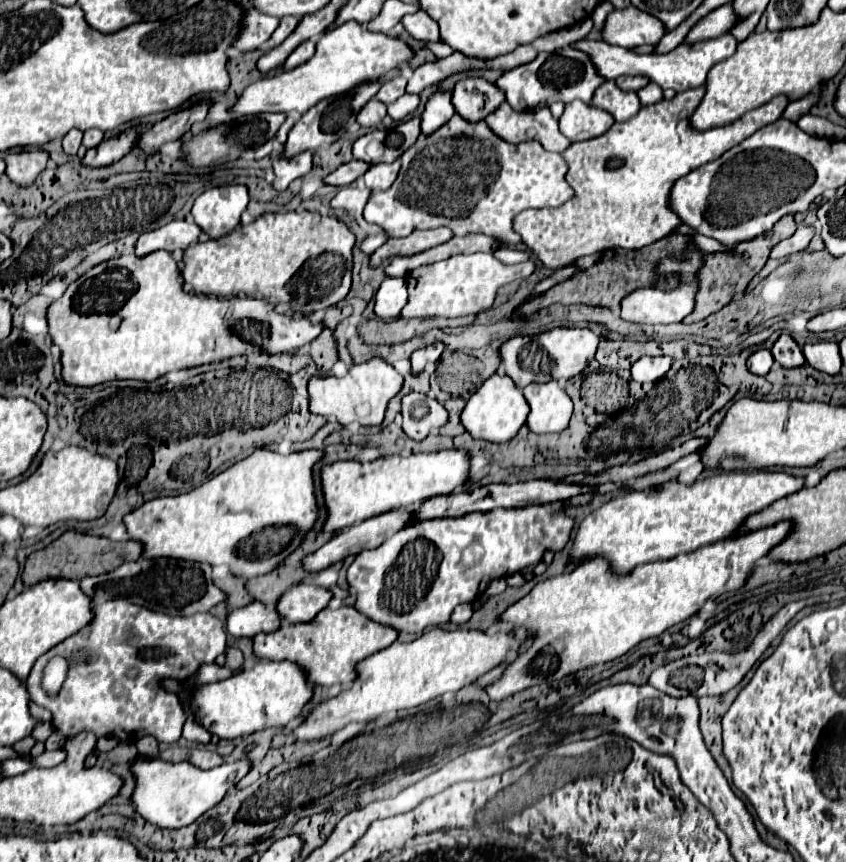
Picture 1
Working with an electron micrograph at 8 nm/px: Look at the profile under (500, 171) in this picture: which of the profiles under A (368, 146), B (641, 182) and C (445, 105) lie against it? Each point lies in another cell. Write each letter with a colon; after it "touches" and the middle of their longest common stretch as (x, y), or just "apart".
A: touches (410, 146)
B: touches (547, 207)
C: touches (438, 128)

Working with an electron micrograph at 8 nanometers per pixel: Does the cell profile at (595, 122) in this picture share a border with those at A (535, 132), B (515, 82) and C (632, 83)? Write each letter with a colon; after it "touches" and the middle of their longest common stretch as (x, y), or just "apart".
A: touches (562, 133)
B: touches (579, 101)
C: apart

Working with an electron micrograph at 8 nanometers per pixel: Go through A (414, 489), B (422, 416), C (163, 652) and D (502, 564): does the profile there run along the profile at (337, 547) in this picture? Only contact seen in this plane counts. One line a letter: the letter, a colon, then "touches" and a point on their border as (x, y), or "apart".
A: touches (374, 516)
B: apart
C: apart
D: touches (385, 540)

